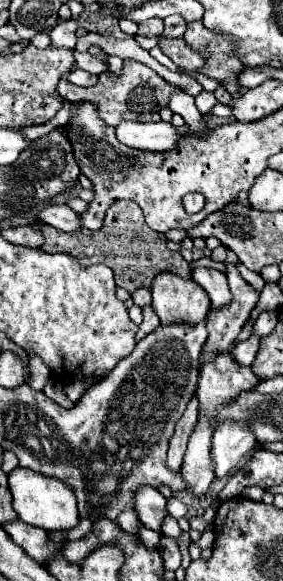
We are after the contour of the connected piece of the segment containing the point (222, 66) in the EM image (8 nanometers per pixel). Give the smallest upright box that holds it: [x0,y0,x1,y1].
[184,22,242,92]

